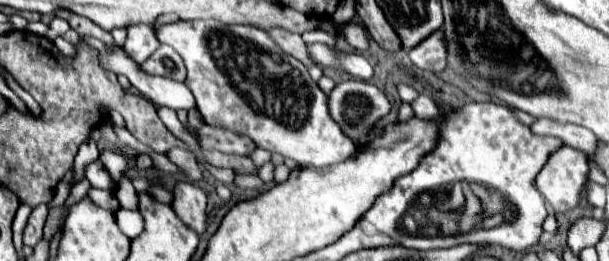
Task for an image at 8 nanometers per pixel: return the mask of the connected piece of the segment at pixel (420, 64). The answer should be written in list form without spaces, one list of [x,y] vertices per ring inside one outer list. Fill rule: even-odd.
[[[435,31],[409,52],[414,66],[439,75],[447,67],[447,49],[443,41],[443,31]]]

